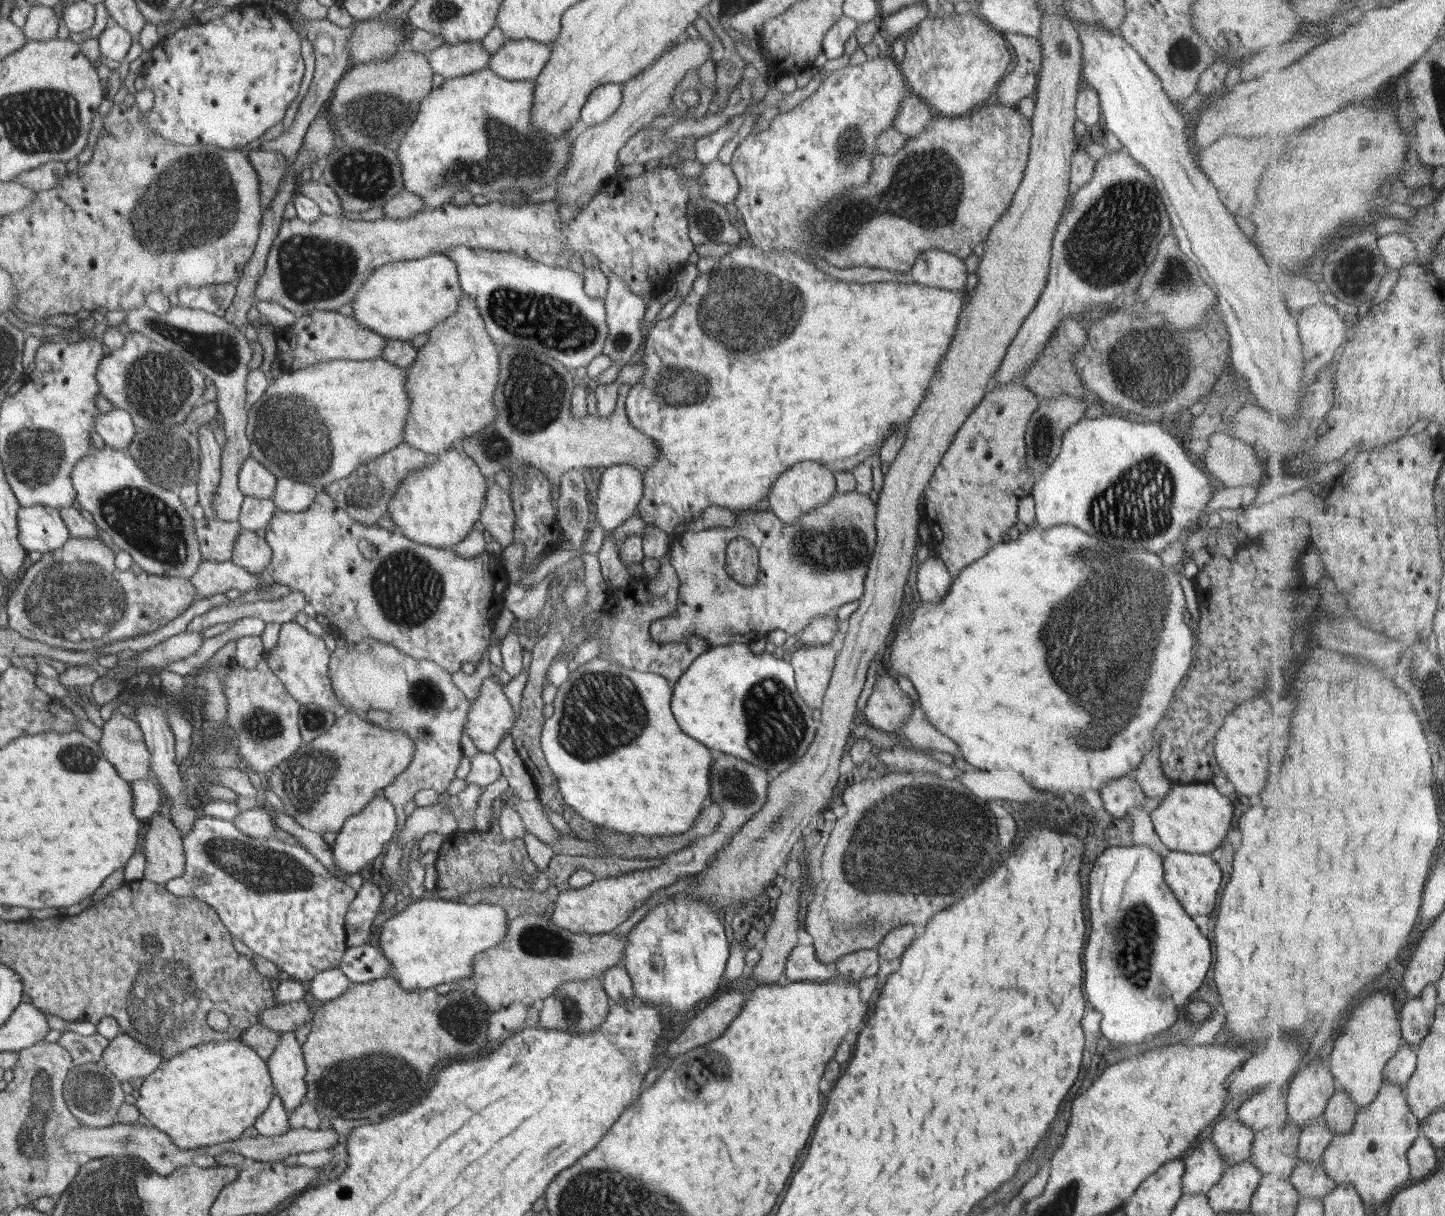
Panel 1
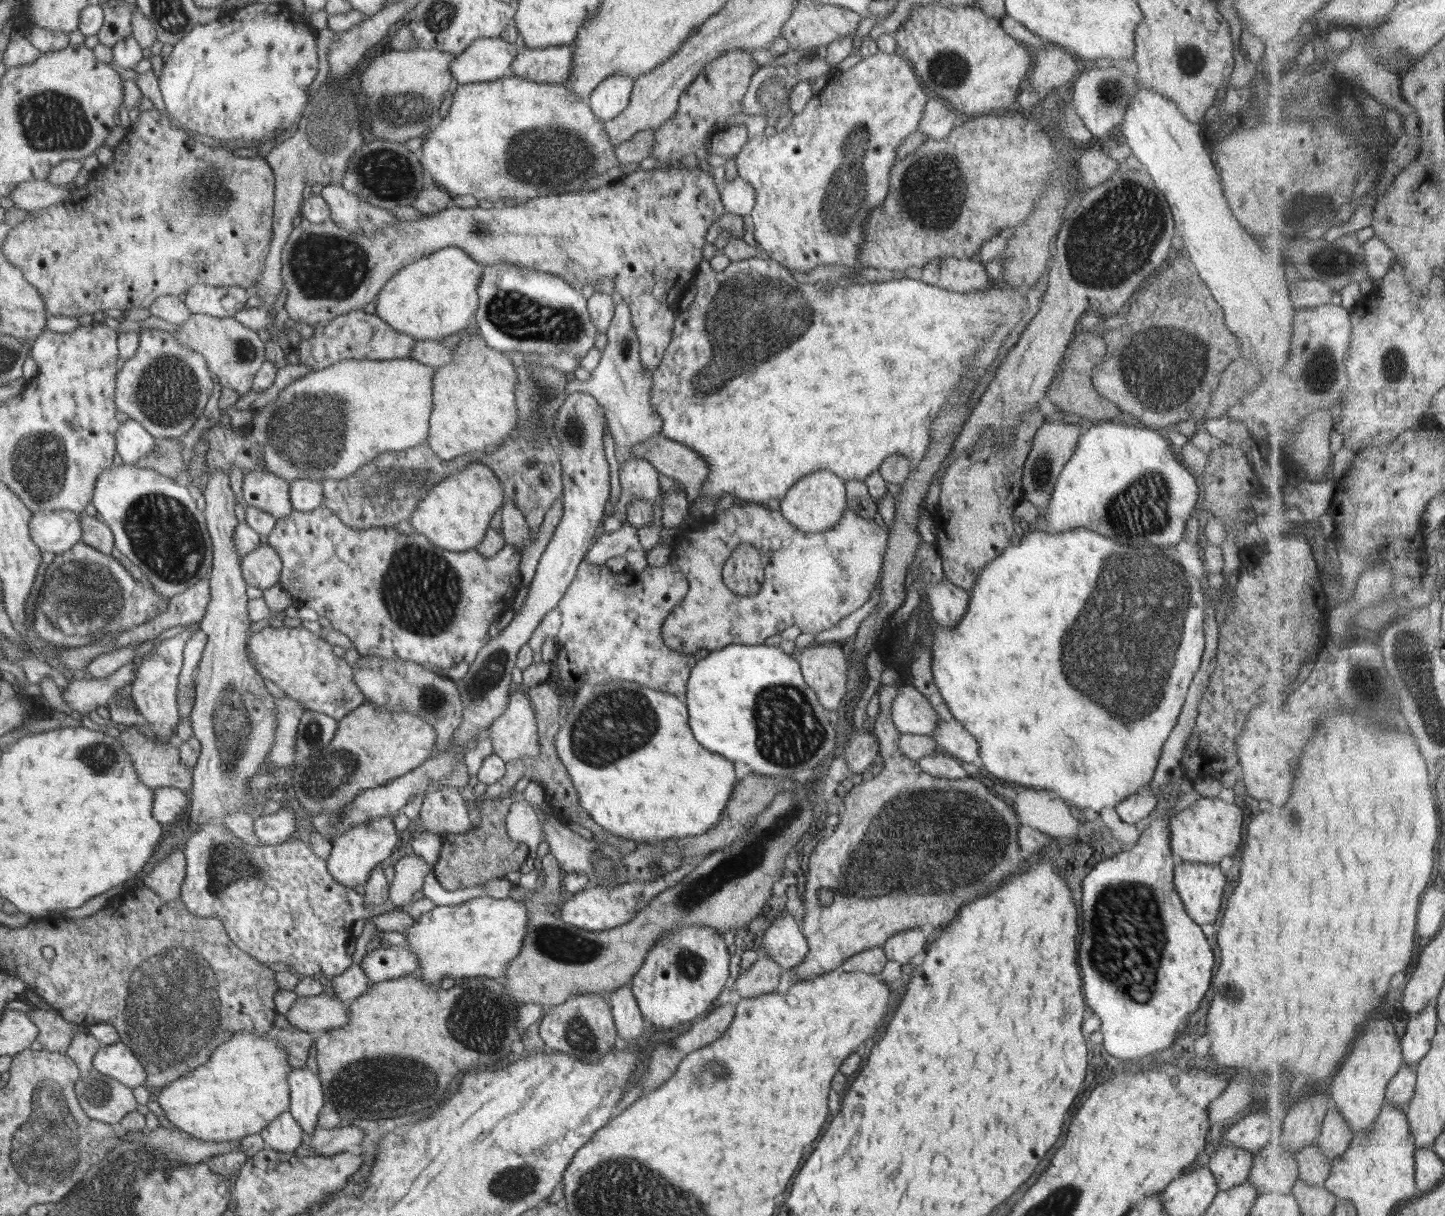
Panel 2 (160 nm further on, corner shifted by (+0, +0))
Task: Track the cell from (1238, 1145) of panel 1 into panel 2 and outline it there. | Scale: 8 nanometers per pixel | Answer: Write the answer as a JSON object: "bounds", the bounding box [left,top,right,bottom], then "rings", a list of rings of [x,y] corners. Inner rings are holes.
{"bounds":[1209,1144,1253,1191],"rings":[[[1220,1144],[1210,1156],[1209,1169],[1216,1179],[1218,1191],[1228,1191],[1249,1179],[1253,1155],[1232,1145]]]}

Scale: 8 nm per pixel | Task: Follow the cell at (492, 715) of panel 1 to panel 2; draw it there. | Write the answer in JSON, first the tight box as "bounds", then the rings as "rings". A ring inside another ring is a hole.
{"bounds":[487,690,540,763],"rings":[[[524,690],[511,691],[504,715],[487,732],[492,737],[493,753],[505,763],[516,758],[537,758],[540,754],[536,716]]]}

